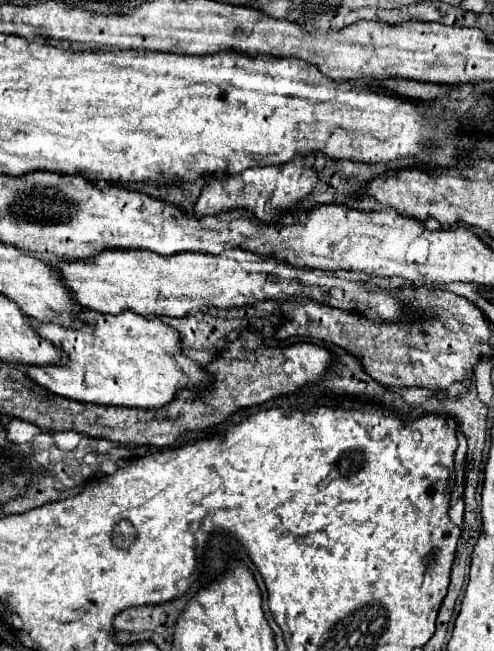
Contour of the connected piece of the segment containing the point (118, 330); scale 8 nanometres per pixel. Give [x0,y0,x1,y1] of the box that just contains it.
[22,310,212,410]

